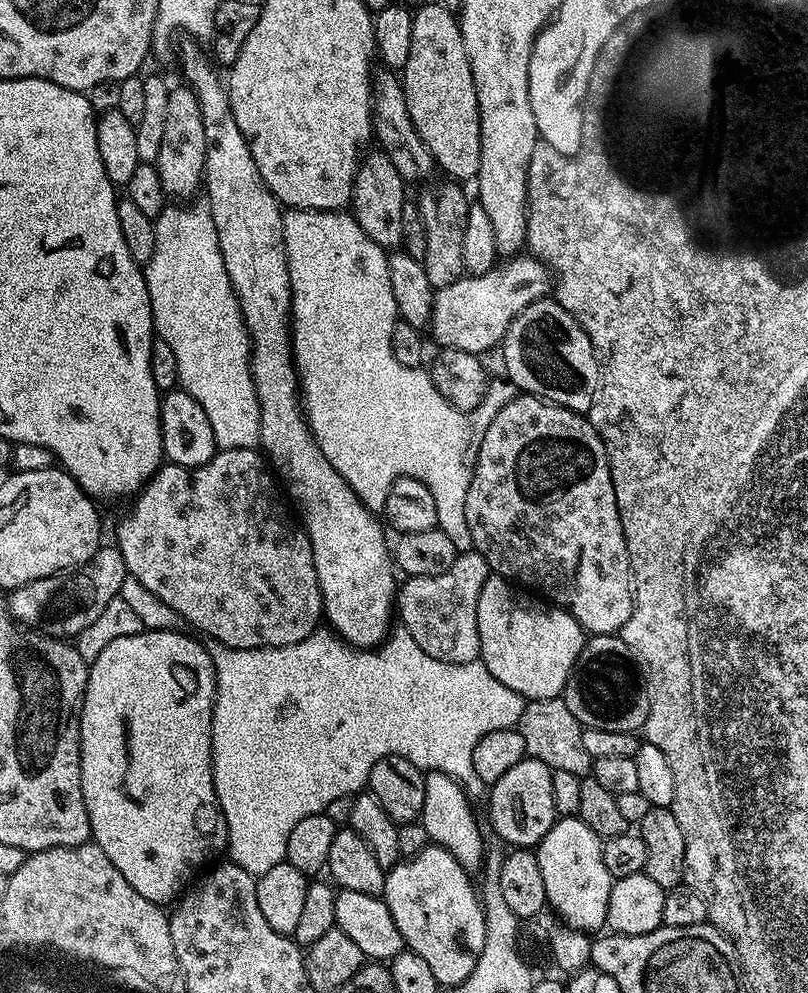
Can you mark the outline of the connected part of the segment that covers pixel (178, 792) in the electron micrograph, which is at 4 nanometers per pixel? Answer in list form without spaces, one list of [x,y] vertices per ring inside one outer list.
[[[145,630],[130,638],[117,638],[115,642],[110,642],[110,646],[106,646],[106,650],[102,650],[102,654],[98,654],[98,658],[90,662],[84,705],[80,711],[82,798],[86,802],[86,814],[90,818],[92,840],[102,850],[102,854],[106,854],[106,858],[110,858],[110,862],[118,866],[118,874],[122,874],[122,878],[126,878],[126,882],[130,882],[130,886],[134,886],[134,890],[142,894],[142,898],[161,906],[171,905],[197,879],[201,869],[215,861],[215,856],[228,847],[226,818],[220,809],[212,777],[212,711],[216,701],[216,671],[212,665],[211,651],[207,647],[203,648],[195,640],[195,635],[180,631]]]

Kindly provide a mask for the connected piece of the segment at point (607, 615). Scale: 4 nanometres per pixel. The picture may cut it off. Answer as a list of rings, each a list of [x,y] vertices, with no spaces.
[[[527,394],[513,395],[510,402],[506,402],[502,406],[502,410],[498,410],[498,414],[488,425],[483,429],[482,435],[478,440],[478,447],[476,450],[476,467],[472,470],[472,481],[470,482],[470,490],[466,490],[466,526],[468,527],[466,536],[467,539],[472,539],[471,547],[482,554],[482,558],[486,558],[489,569],[497,576],[503,576],[506,580],[511,580],[517,585],[523,586],[525,589],[531,590],[533,593],[539,594],[543,599],[553,603],[558,608],[564,608],[573,616],[574,619],[581,624],[585,633],[592,636],[611,636],[619,633],[622,626],[626,626],[626,622],[632,613],[632,558],[630,553],[626,550],[626,538],[622,534],[622,520],[618,514],[618,502],[614,496],[616,489],[616,482],[610,478],[610,466],[608,465],[608,455],[604,449],[604,440],[600,433],[589,422],[587,415],[575,412],[569,408],[564,408],[561,404],[551,404],[549,400],[541,400],[539,396],[529,396]]]

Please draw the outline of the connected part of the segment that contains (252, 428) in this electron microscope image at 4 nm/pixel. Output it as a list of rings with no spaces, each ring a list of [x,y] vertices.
[[[168,206],[165,207],[164,211],[159,216],[155,217],[154,223],[156,225],[156,233],[154,234],[154,258],[150,258],[148,264],[143,265],[144,270],[144,281],[148,287],[148,293],[150,294],[150,306],[152,307],[152,327],[155,335],[159,339],[166,342],[166,346],[170,346],[170,350],[174,350],[174,359],[178,362],[178,384],[183,391],[190,394],[190,398],[194,398],[194,402],[198,402],[198,406],[202,406],[202,410],[206,410],[206,418],[210,418],[210,427],[214,430],[214,438],[216,439],[217,449],[223,450],[225,448],[256,448],[260,443],[260,403],[256,397],[256,387],[252,381],[252,366],[250,363],[250,341],[248,339],[248,327],[244,324],[244,319],[240,313],[240,303],[236,297],[236,291],[232,289],[232,283],[230,278],[226,274],[226,266],[224,265],[224,259],[220,253],[220,247],[218,246],[218,230],[214,226],[214,218],[208,213],[207,207],[200,206],[200,208],[188,208],[192,206]]]

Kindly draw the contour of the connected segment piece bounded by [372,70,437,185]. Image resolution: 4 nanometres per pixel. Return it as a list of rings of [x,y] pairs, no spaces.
[[[380,70],[372,78],[372,128],[375,143],[384,155],[394,162],[394,170],[402,174],[409,185],[419,180],[427,181],[431,172],[437,171],[436,160],[430,154],[426,142],[418,138],[418,130],[414,130],[414,121],[410,118],[410,110],[406,107],[406,94],[401,77],[392,70]]]

